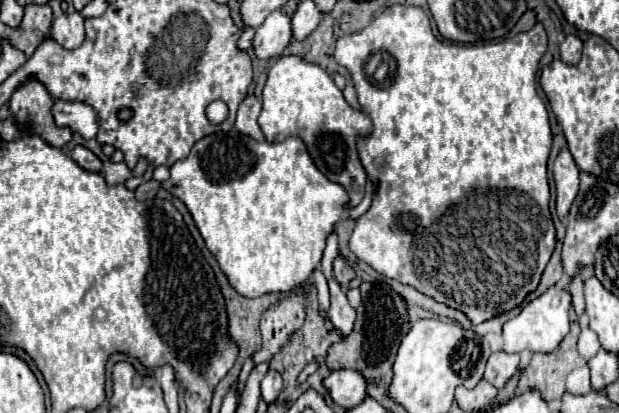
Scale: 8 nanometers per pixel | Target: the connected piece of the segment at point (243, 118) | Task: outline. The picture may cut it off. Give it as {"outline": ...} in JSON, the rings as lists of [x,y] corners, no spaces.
{"outline":[[[248,95],[240,103],[238,115],[236,115],[236,129],[248,137],[254,137],[256,141],[264,141],[264,133],[260,131],[260,125],[258,125],[260,109],[262,109],[262,103],[254,95]]]}

